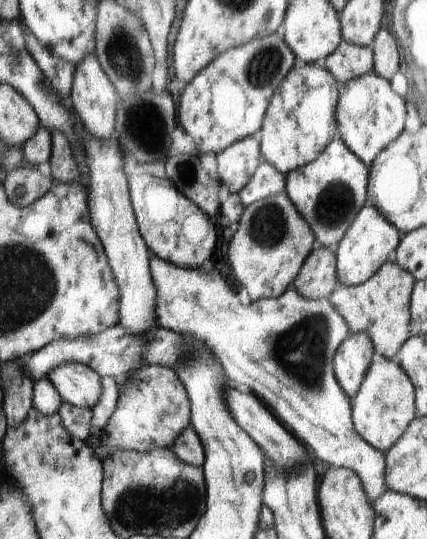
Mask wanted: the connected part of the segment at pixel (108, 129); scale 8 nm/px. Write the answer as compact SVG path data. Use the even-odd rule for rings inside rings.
M96 52L86 56L82 62L78 62L74 67L74 80L70 90L70 105L74 114L78 116L78 120L82 122L84 130L98 138L98 140L109 140L114 133L114 126L116 126L116 108L118 108L119 94L115 86L110 82Z

